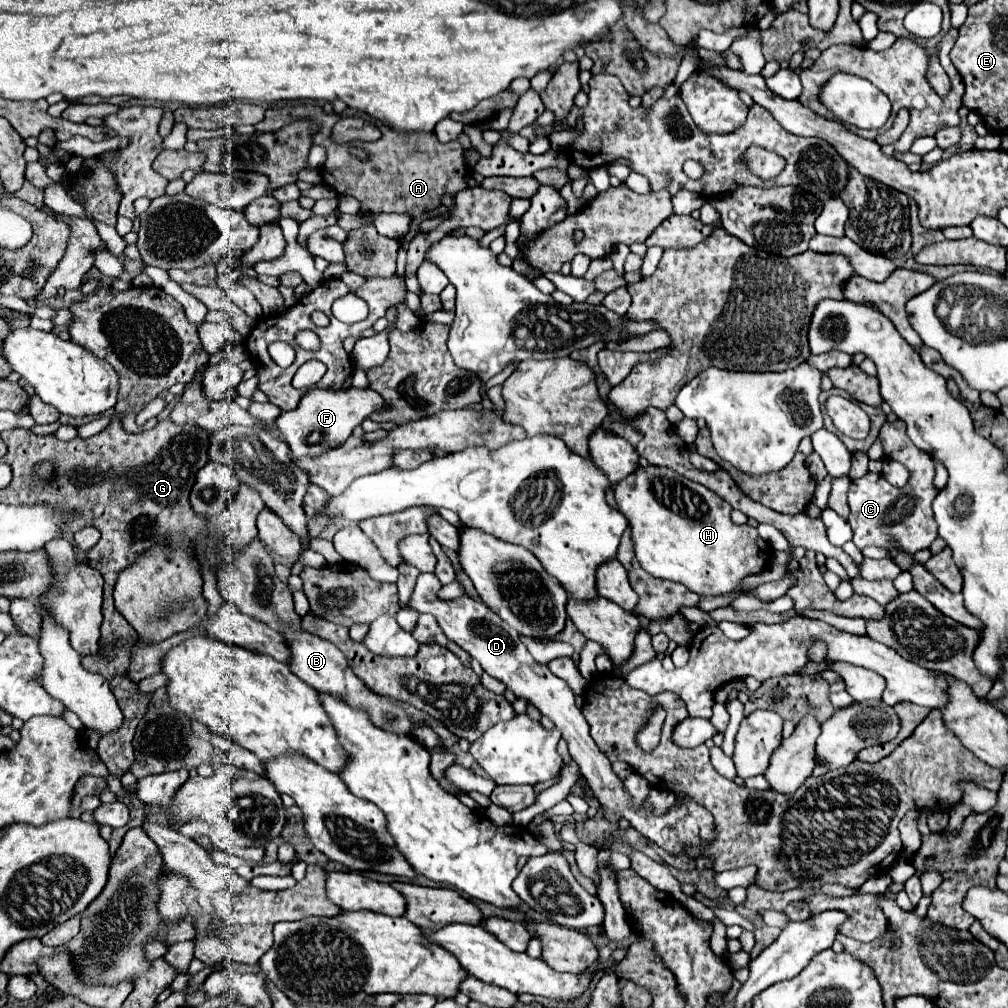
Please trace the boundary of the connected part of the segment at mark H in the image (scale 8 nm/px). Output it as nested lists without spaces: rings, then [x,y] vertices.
[[[652,464],[638,466],[630,476],[626,476],[614,486],[614,498],[618,510],[630,522],[636,560],[648,574],[656,578],[680,582],[686,588],[698,592],[700,596],[718,596],[736,590],[744,576],[762,572],[766,568],[764,562],[770,554],[770,546],[758,536],[756,528],[748,524],[734,524],[730,520],[732,508],[726,500],[722,500],[702,484],[682,478],[678,472],[670,468]]]

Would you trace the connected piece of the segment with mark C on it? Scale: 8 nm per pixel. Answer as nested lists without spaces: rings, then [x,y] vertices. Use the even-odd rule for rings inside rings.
[[[902,420],[886,422],[880,430],[880,440],[882,440],[886,458],[898,460],[900,464],[908,468],[910,472],[908,488],[894,488],[886,484],[884,478],[872,472],[868,472],[860,480],[854,480],[848,490],[848,506],[850,506],[848,524],[852,526],[852,532],[854,532],[852,542],[858,548],[866,548],[866,546],[888,548],[890,546],[888,542],[894,540],[902,552],[914,554],[918,550],[928,548],[932,540],[938,536],[934,512],[932,512],[932,500],[938,494],[934,486],[932,456],[914,446],[914,442],[906,436],[906,424]]]

